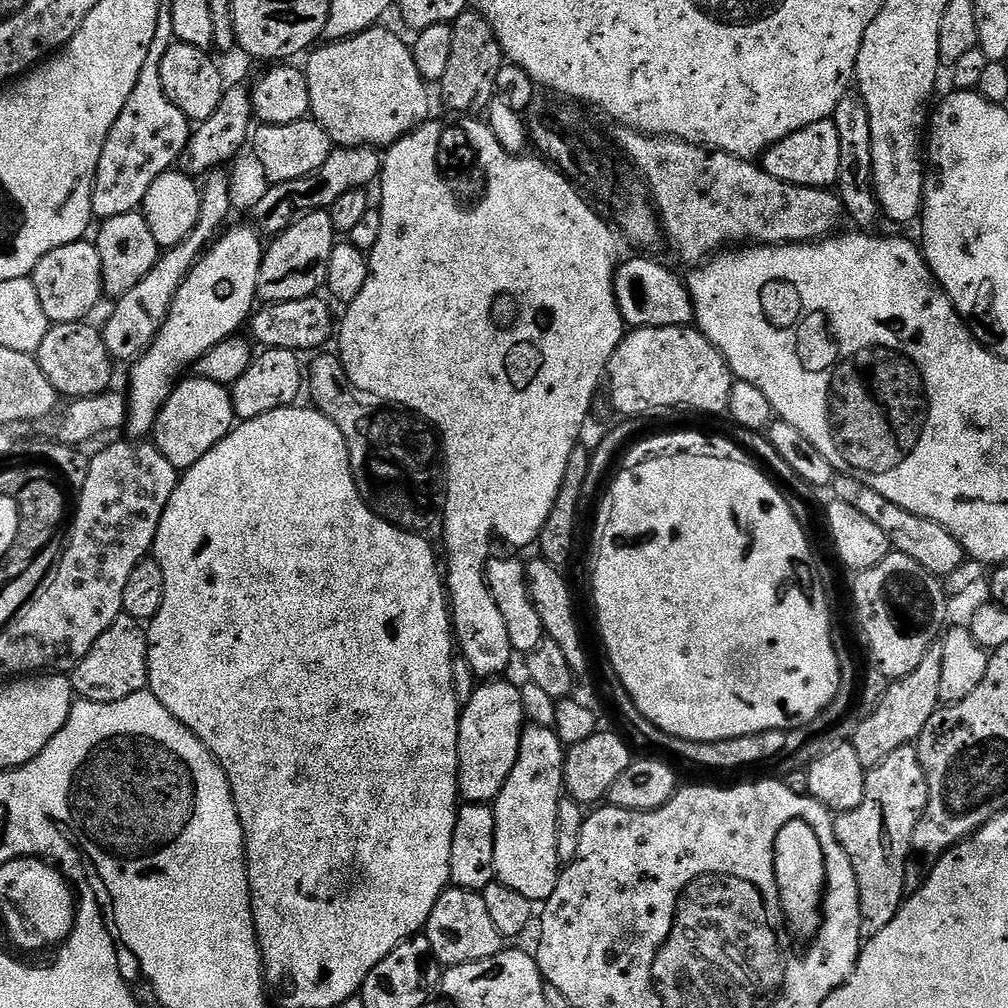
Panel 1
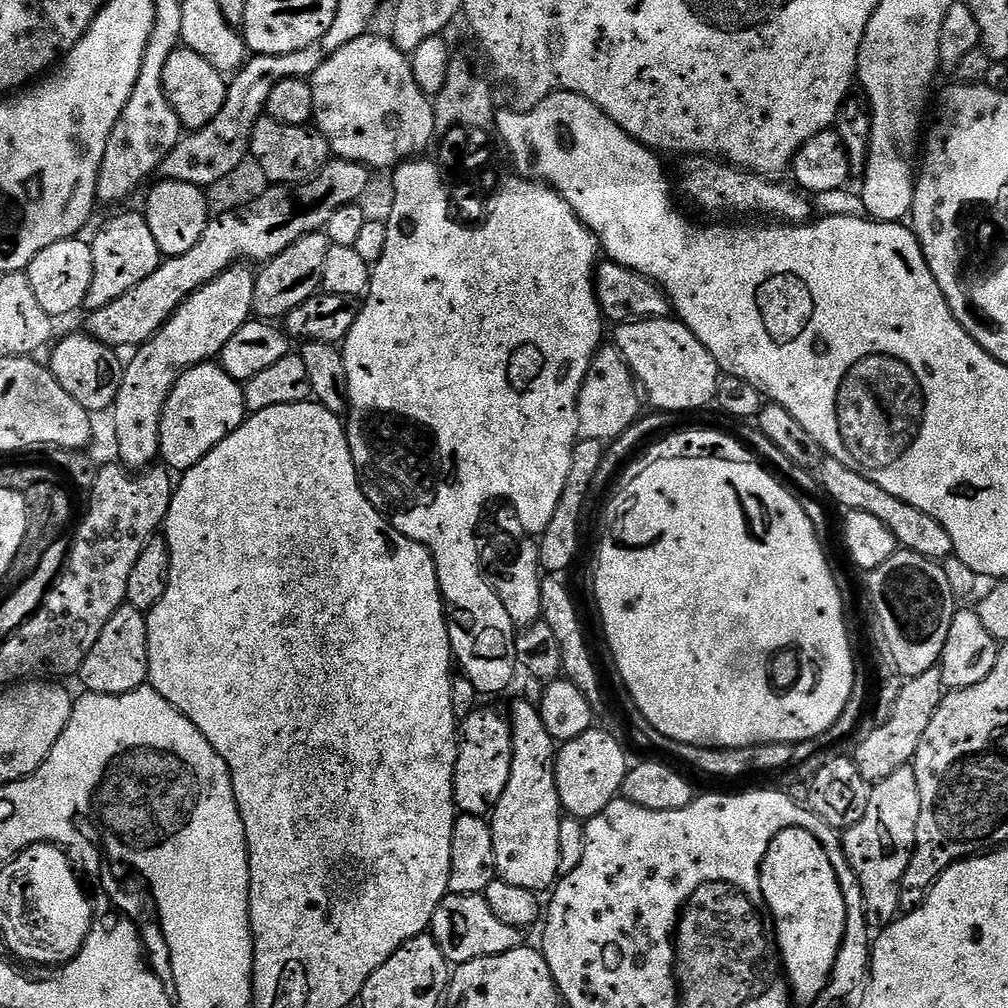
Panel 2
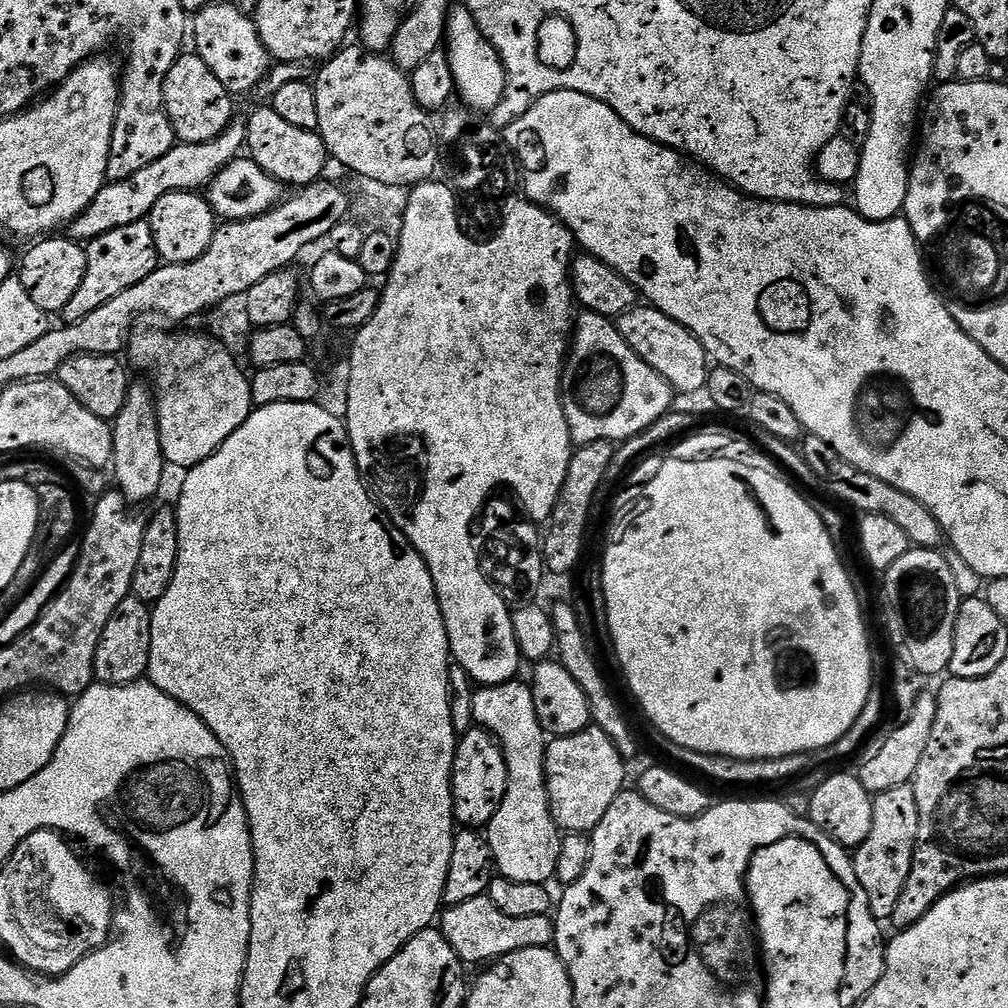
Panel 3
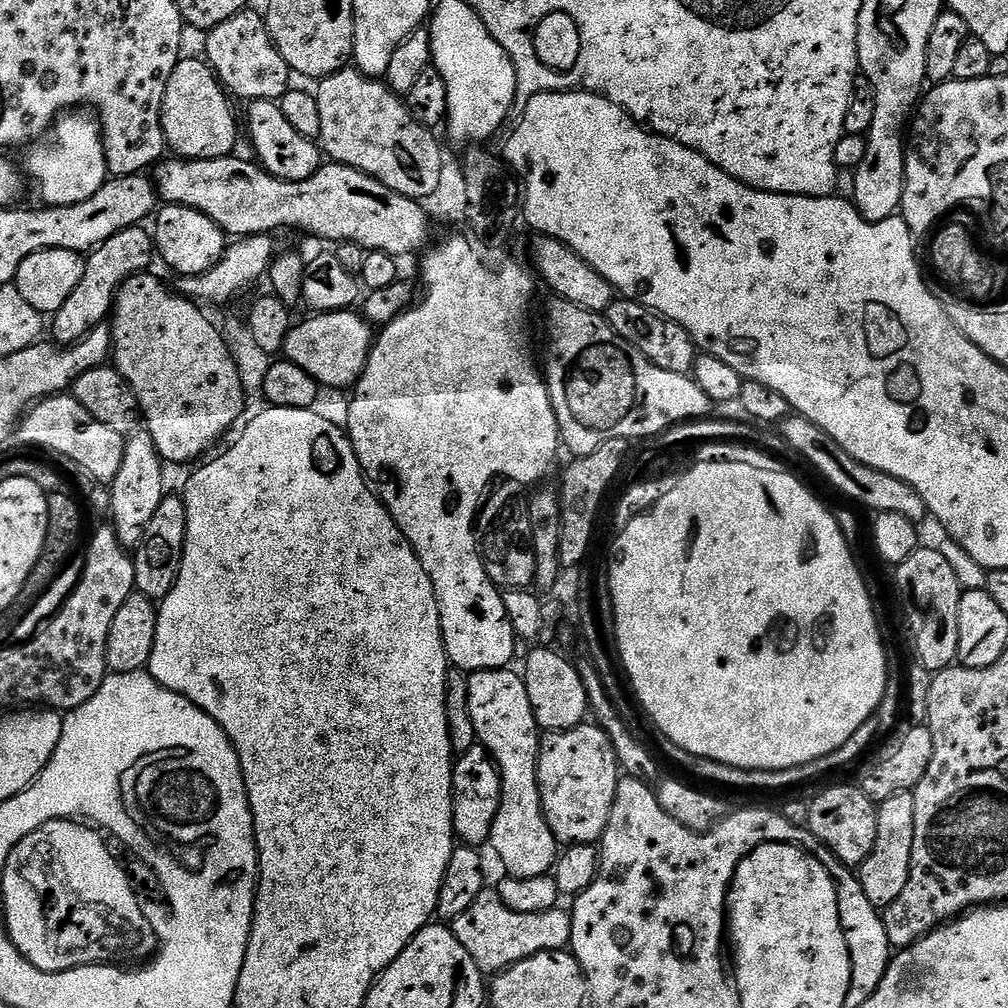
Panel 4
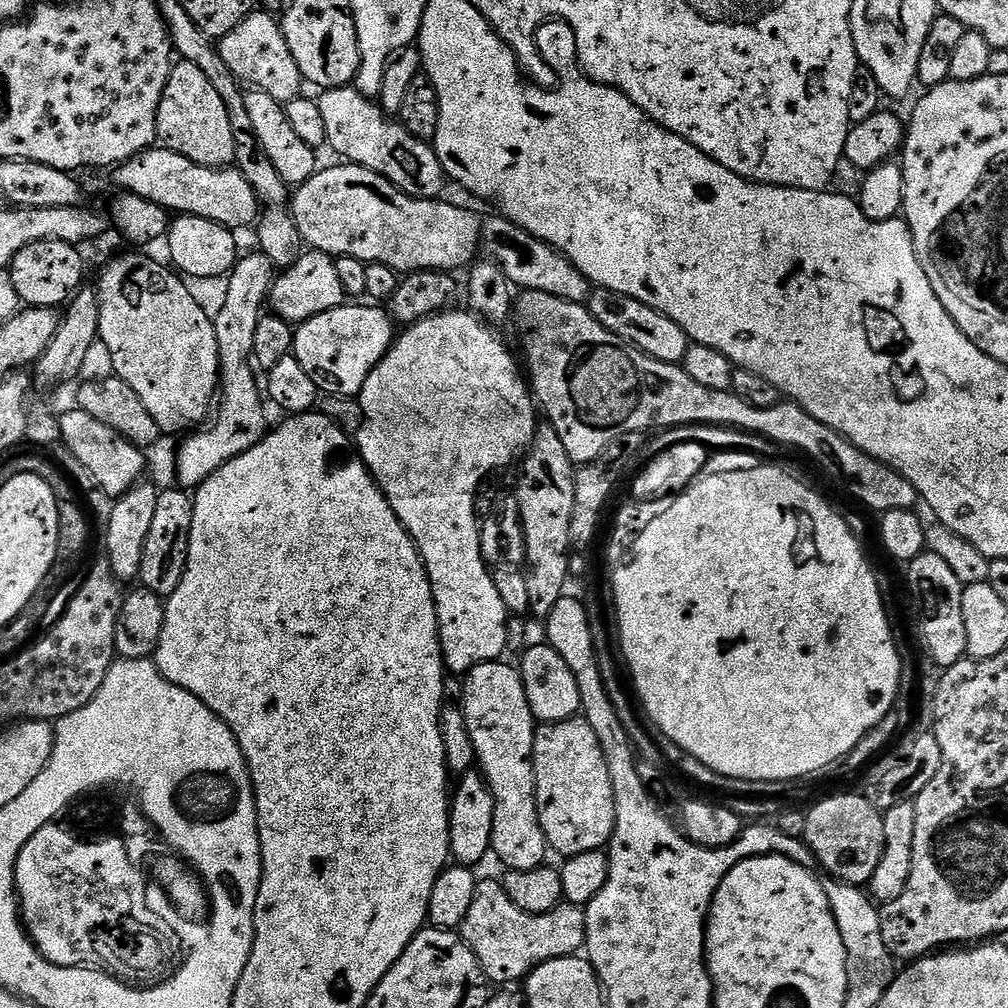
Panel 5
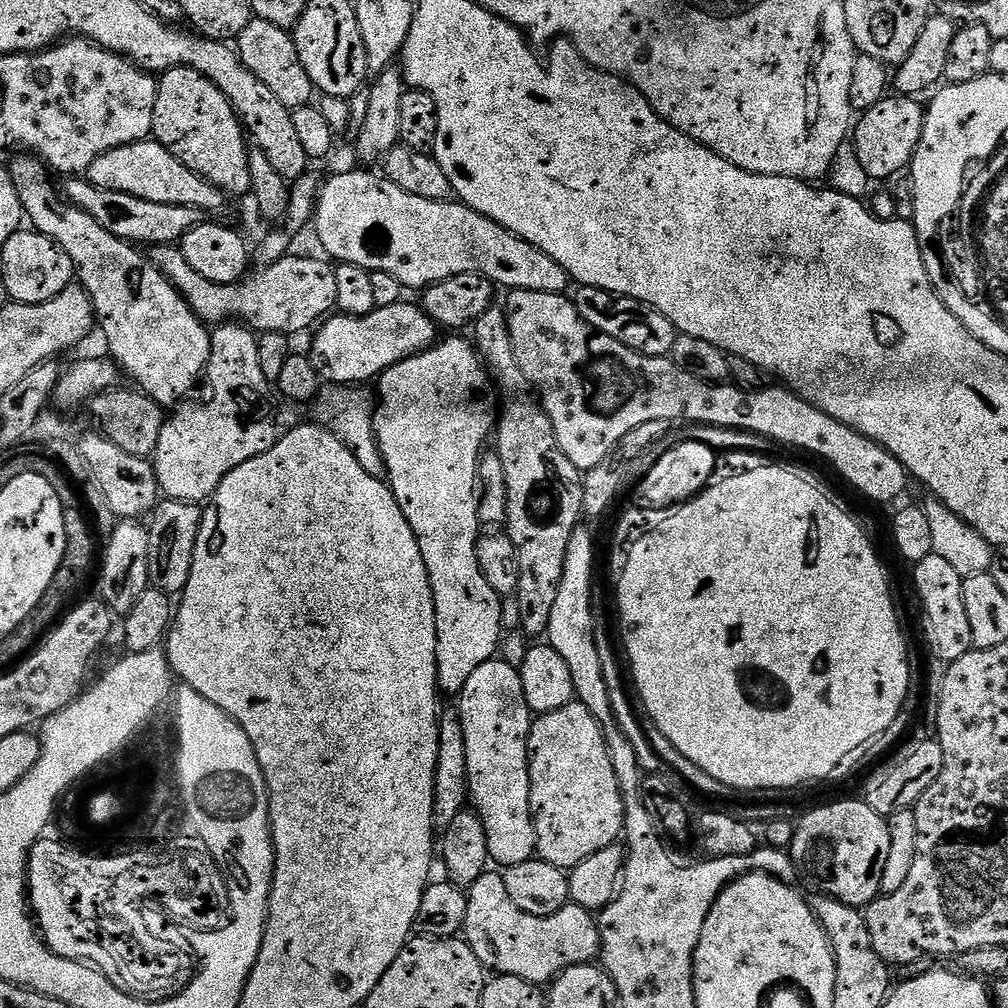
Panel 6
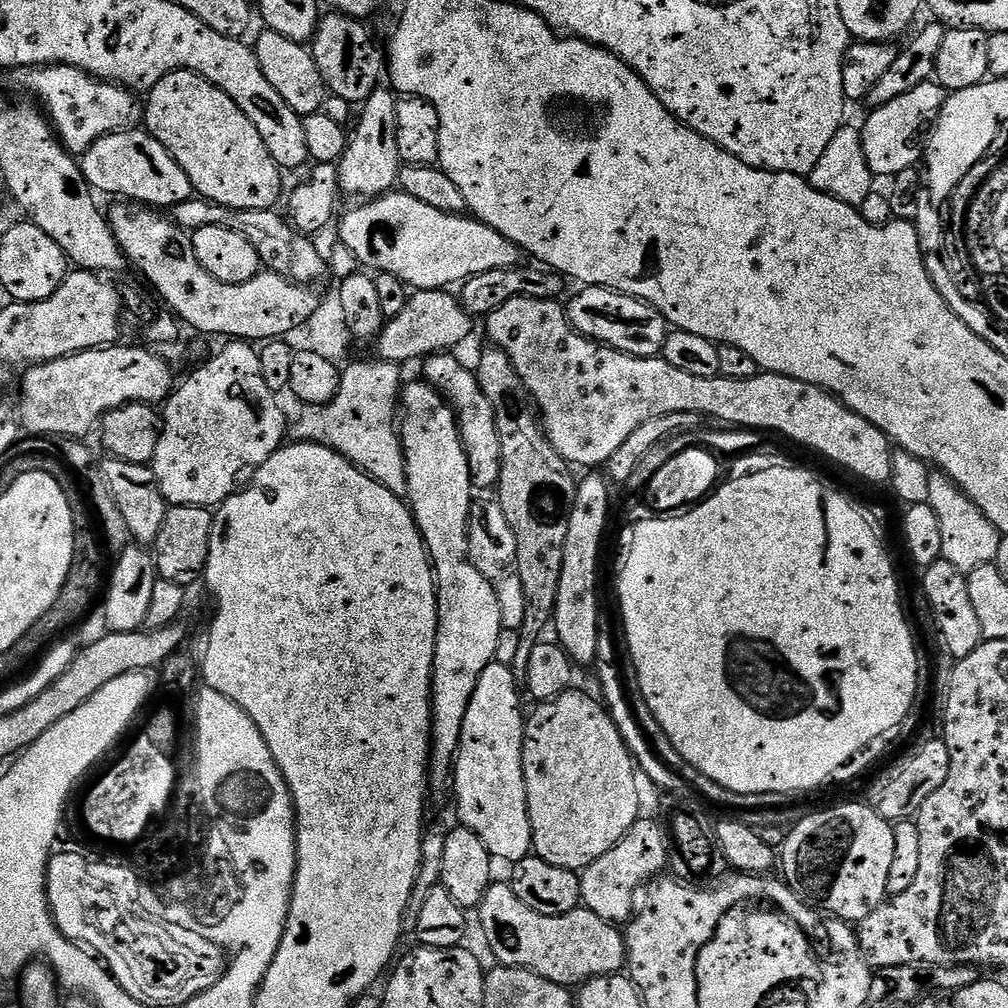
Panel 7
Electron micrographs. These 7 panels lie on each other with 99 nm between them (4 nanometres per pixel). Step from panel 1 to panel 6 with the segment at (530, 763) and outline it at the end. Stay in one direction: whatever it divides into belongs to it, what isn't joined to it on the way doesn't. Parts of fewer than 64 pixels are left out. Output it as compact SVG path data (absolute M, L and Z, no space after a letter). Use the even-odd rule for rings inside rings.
M501 658L482 662L458 694L460 713L458 719L462 734L466 734L466 770L468 771L468 795L471 807L479 816L486 830L488 854L493 861L512 868L536 856L536 831L530 810L530 774L528 773L528 735L532 733L534 713L528 708L526 694L522 690L519 668L510 666Z

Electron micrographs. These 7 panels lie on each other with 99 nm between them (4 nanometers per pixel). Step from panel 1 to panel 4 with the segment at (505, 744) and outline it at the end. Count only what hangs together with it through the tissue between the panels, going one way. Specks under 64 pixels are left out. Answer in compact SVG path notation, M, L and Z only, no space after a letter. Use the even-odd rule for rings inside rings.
M480 743L459 753L452 766L452 831L461 845L483 849L492 839L494 818L500 805L500 770Z

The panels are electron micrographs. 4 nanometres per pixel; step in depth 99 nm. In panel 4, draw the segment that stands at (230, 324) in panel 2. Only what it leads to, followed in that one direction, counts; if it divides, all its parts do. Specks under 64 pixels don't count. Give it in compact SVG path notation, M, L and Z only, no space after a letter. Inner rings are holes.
M137 430L127 437L122 454L122 467L112 479L112 510L110 513L111 527L115 528L118 538L124 547L132 550L144 536L144 528L150 526L150 518L158 511L158 502L166 495L164 488L165 461L161 460L154 446L154 438L146 430Z

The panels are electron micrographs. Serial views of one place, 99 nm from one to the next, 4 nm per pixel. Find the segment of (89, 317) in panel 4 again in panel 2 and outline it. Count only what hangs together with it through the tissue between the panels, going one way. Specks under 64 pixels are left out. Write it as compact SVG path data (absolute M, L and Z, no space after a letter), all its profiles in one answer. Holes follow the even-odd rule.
M124 212L116 216L96 237L91 237L94 254L94 278L90 278L90 290L84 299L84 308L88 312L102 310L102 306L110 306L114 298L122 298L126 290L134 290L142 278L150 278L154 270L162 262L158 242L154 242L154 234L150 234L147 215L136 212Z

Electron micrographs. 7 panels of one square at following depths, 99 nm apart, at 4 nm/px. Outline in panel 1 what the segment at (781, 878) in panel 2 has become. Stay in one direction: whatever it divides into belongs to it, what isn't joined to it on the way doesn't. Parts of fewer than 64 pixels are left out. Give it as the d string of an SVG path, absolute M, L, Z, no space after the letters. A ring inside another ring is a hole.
M801 820L786 822L782 830L778 830L776 839L776 885L780 891L780 904L784 907L784 919L797 937L815 937L822 923L822 901L826 887L826 858L822 854L822 842L818 842L818 834L810 830L810 826Z

